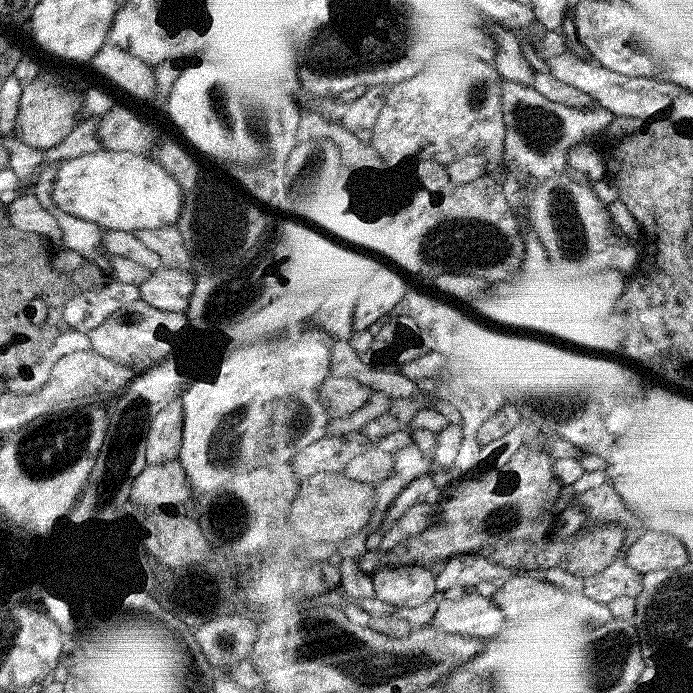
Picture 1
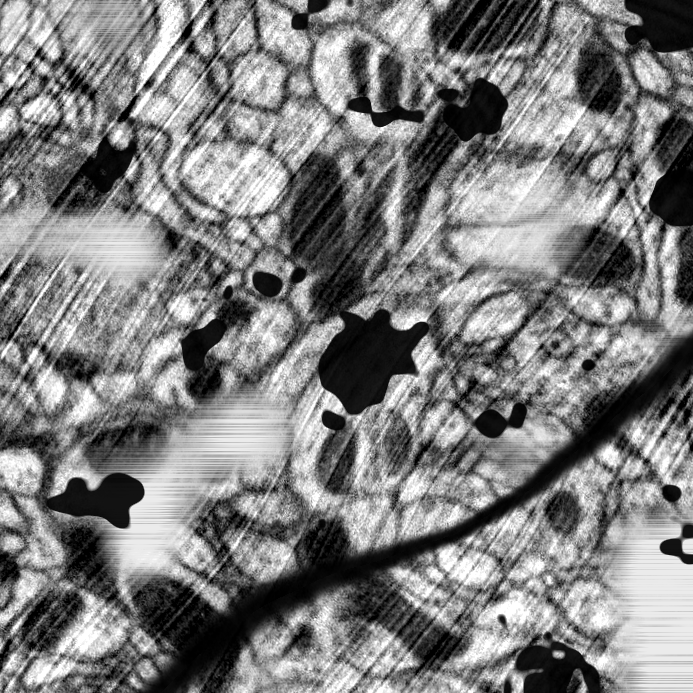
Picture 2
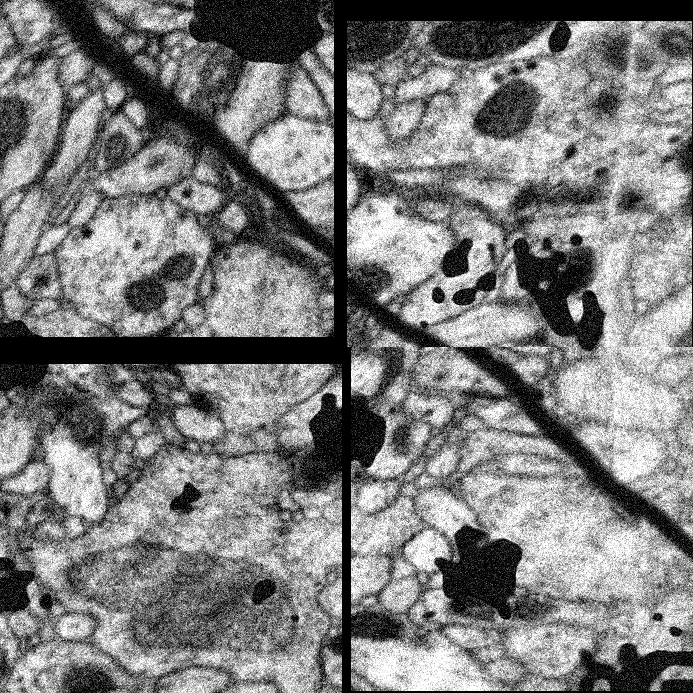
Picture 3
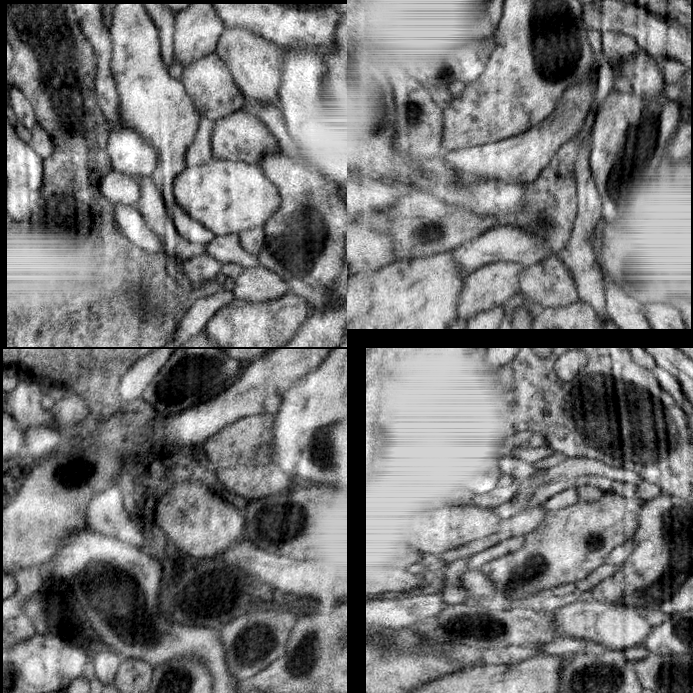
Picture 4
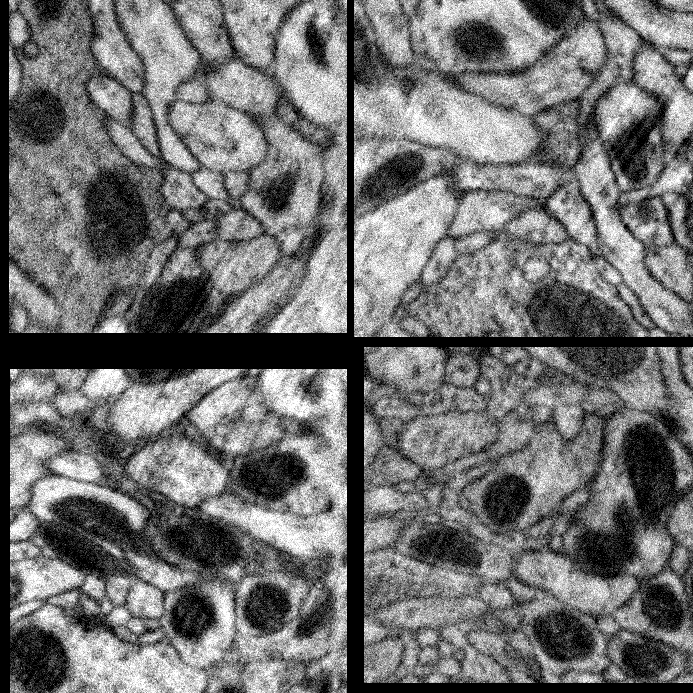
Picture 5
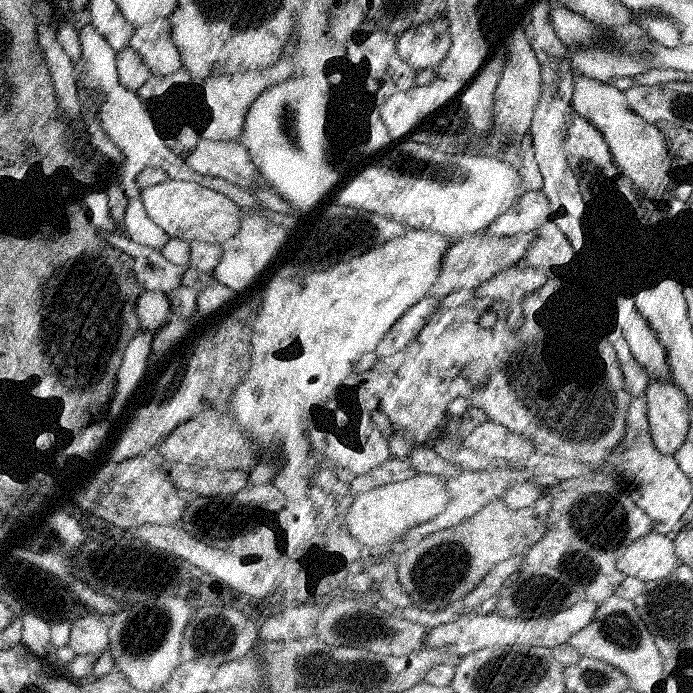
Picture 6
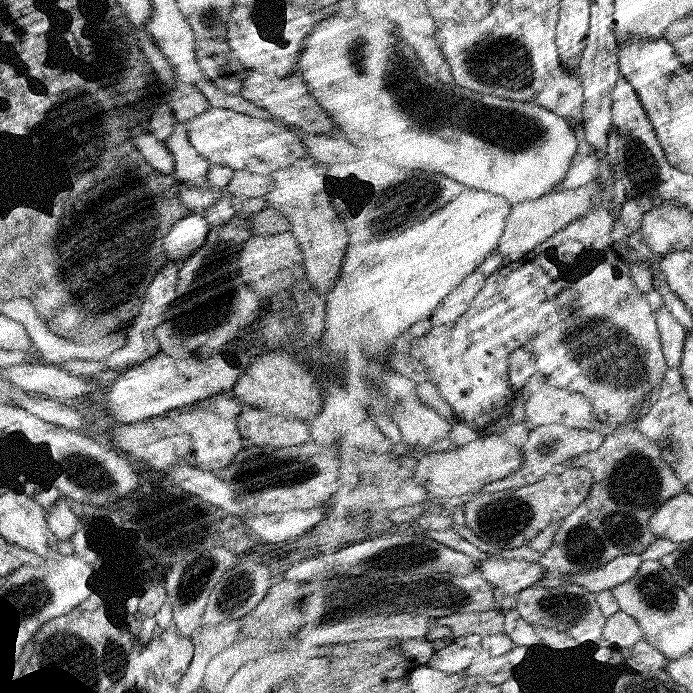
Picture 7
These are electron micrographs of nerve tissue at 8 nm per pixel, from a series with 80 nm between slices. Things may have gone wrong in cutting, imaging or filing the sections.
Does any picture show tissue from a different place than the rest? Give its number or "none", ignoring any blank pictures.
3

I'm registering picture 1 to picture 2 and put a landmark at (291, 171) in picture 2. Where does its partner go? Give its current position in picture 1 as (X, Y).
(188, 186)

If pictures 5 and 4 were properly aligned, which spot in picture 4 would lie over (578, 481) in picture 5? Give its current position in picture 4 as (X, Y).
(607, 551)

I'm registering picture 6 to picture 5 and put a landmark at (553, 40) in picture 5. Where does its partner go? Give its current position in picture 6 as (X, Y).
(495, 81)

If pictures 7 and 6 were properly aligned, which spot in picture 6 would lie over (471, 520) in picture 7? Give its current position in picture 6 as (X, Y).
(403, 579)

